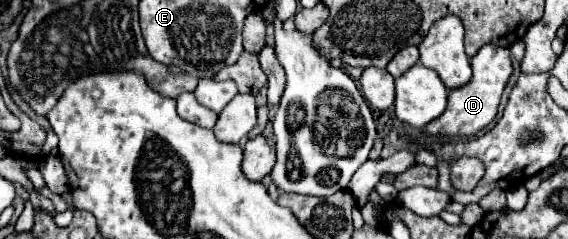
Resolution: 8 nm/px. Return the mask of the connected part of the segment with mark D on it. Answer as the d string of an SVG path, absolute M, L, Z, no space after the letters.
M488 43L488 47L482 47L472 57L472 71L474 71L474 75L466 85L450 91L448 107L446 107L444 115L440 115L438 119L434 119L432 123L426 125L426 131L430 135L470 137L470 135L476 135L478 131L482 131L496 117L500 97L504 93L504 87L506 87L510 75L512 75L510 49L508 47L492 47L492 43Z

